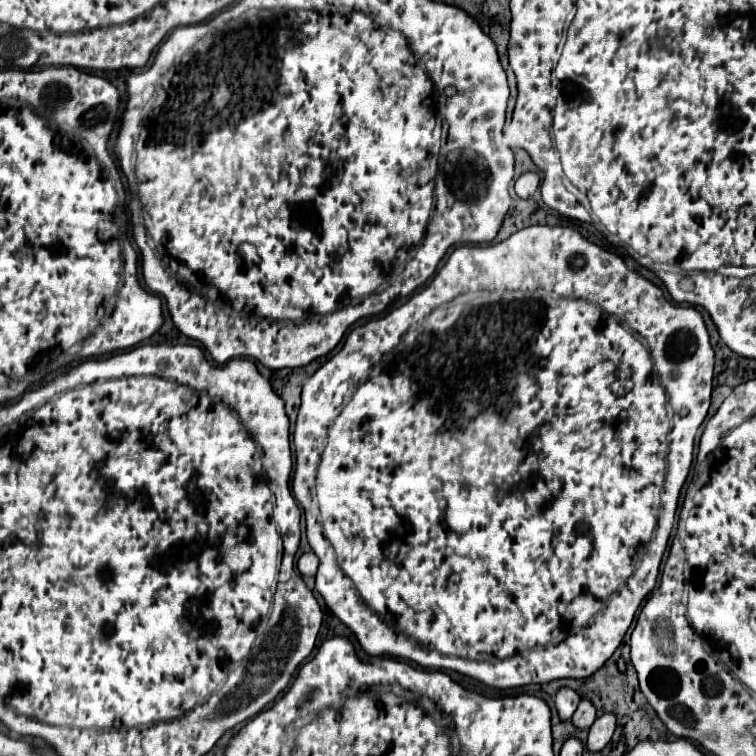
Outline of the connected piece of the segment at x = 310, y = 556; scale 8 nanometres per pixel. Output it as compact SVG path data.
M305 552L299 560L297 560L297 568L303 576L315 576L317 572L317 566L319 566L319 560L313 552Z

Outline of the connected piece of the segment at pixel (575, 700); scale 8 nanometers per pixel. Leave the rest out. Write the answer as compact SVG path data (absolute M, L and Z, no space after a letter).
M559 688L559 692L555 694L555 706L557 706L557 712L561 716L561 720L569 720L579 704L581 696L571 690L571 688Z

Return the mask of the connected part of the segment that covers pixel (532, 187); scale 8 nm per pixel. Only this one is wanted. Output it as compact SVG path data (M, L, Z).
M525 172L525 174L521 174L519 178L517 178L517 182L515 182L515 192L521 196L521 198L529 198L529 196L533 196L533 192L539 188L539 174L535 174L535 172Z

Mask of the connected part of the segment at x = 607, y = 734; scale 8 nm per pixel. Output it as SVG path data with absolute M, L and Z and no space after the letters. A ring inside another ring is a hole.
M603 714L593 722L593 726L589 728L589 740L587 740L587 748L591 752L599 752L607 746L607 742L615 732L615 722L617 722L615 714Z

